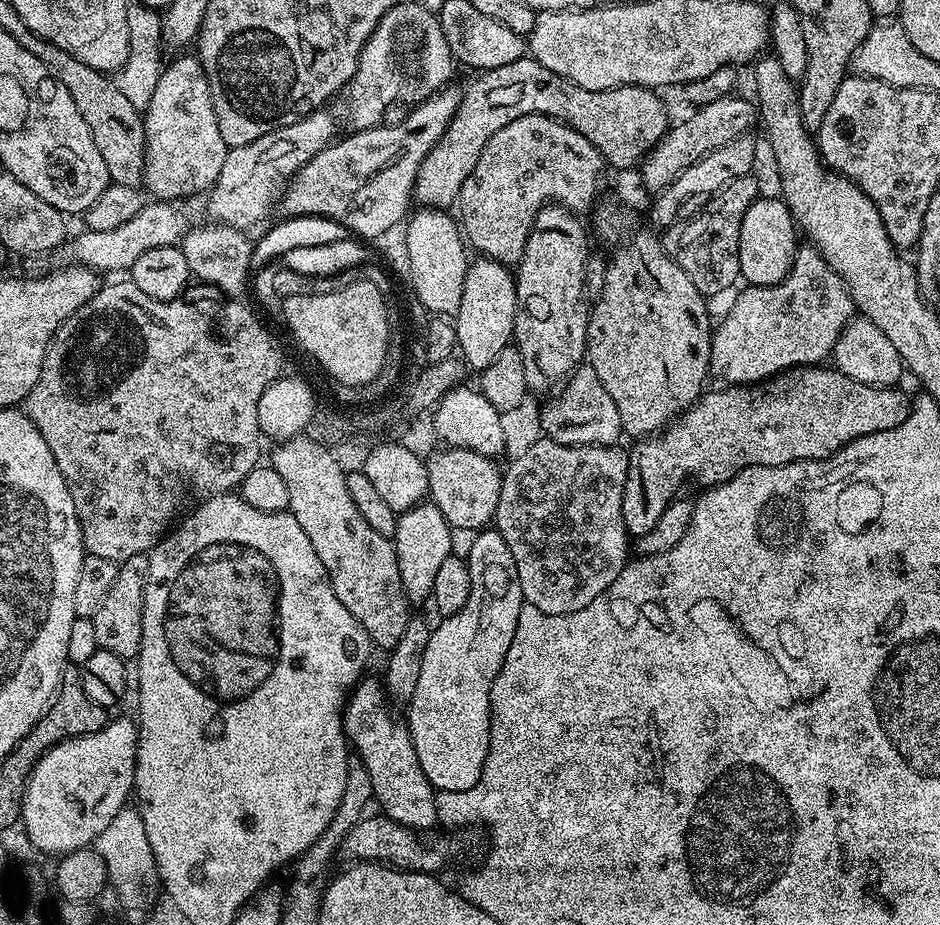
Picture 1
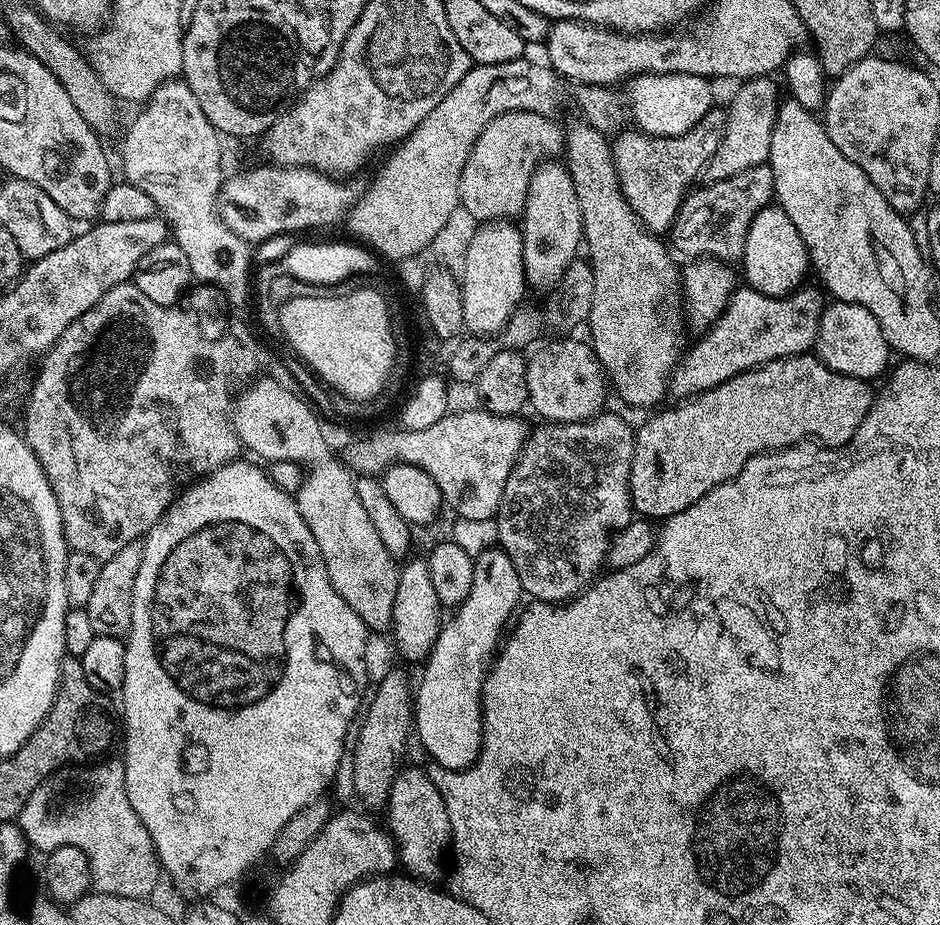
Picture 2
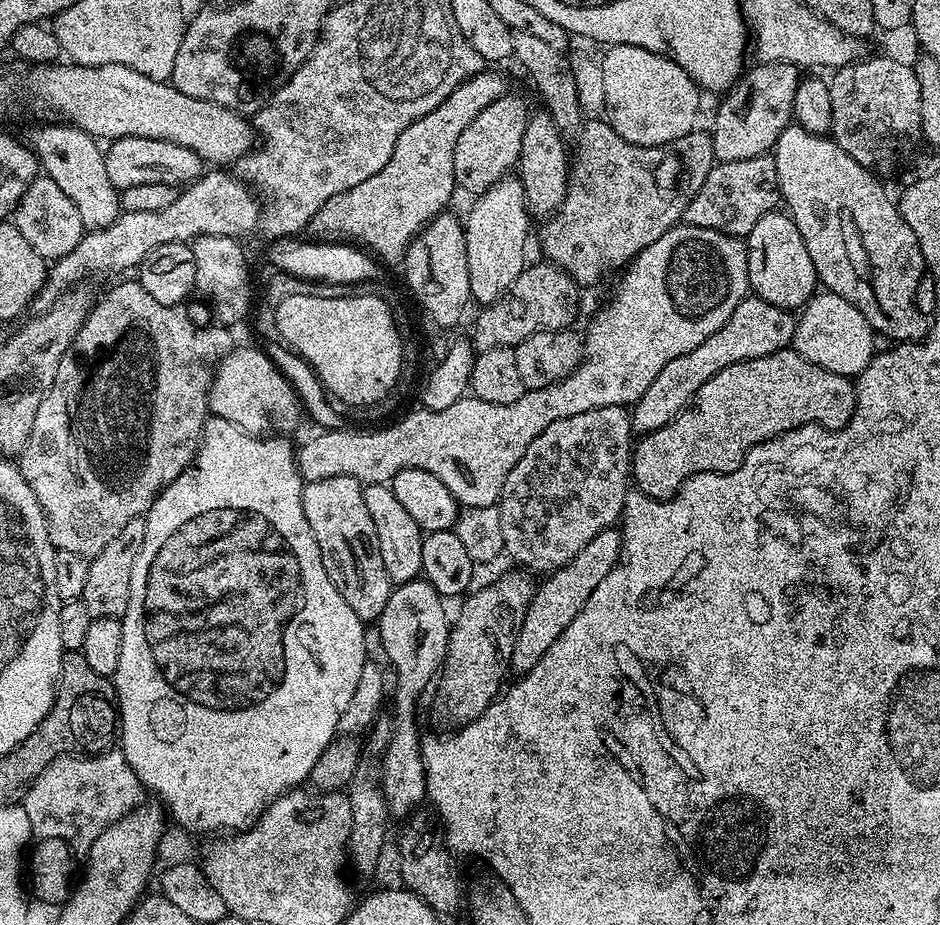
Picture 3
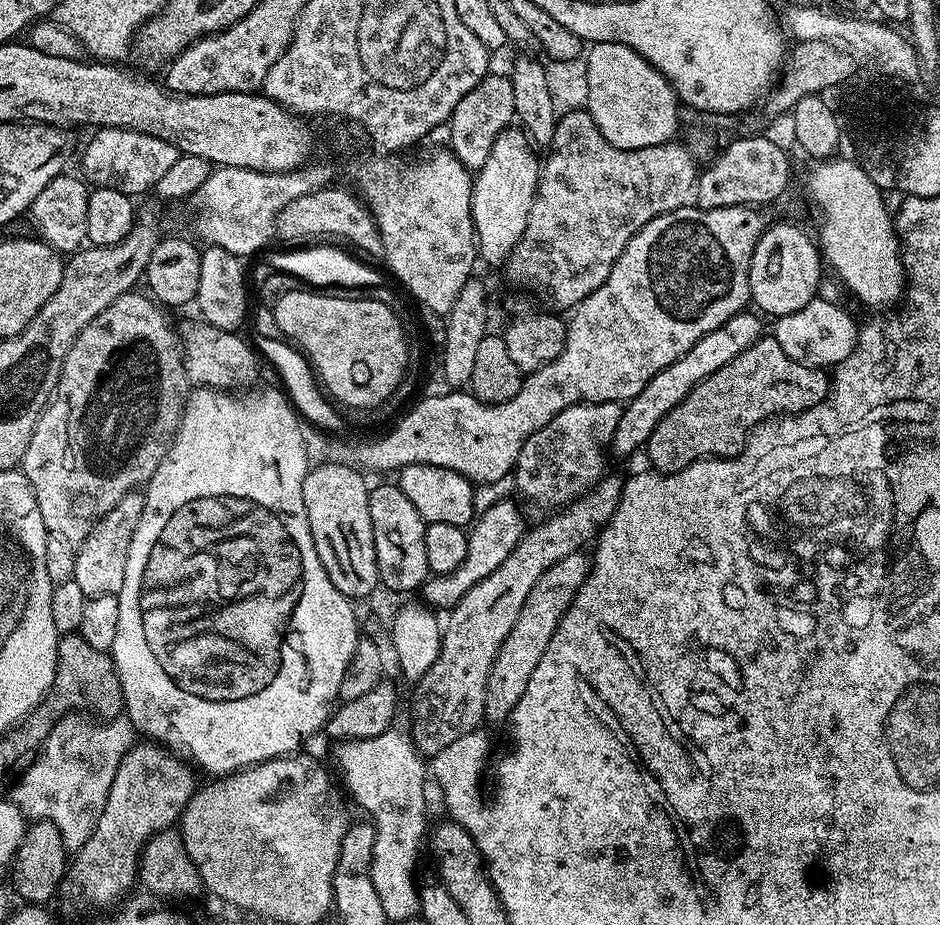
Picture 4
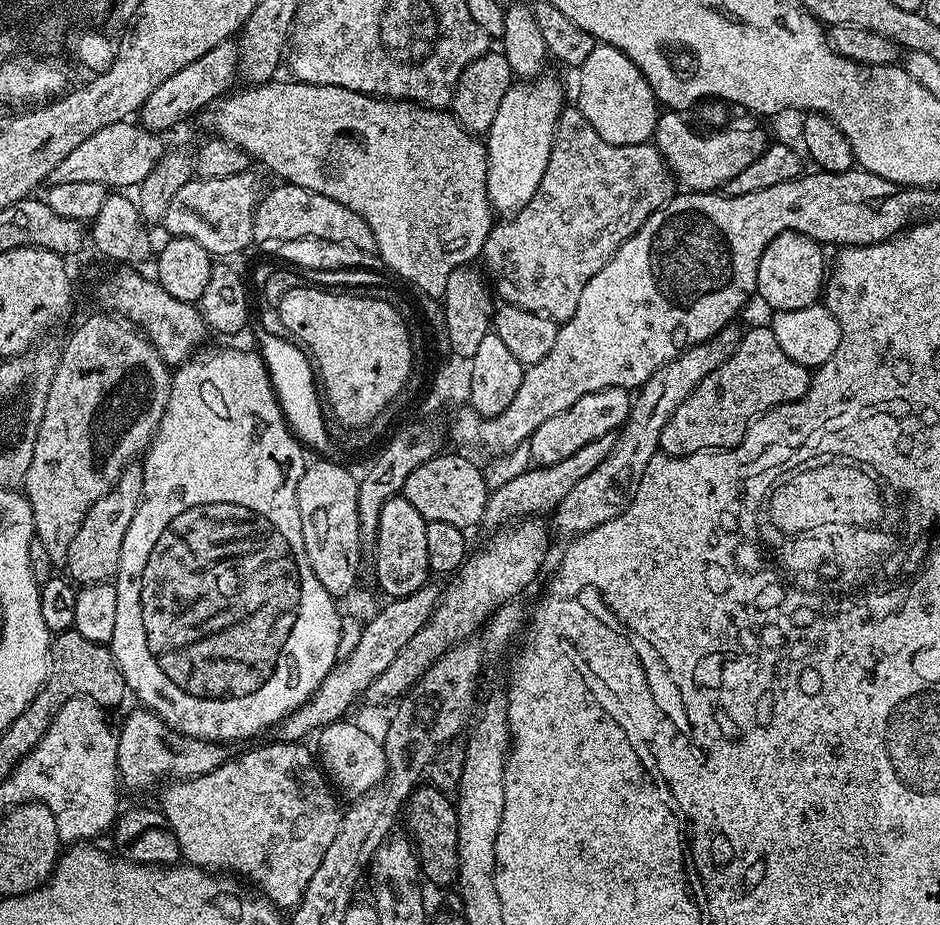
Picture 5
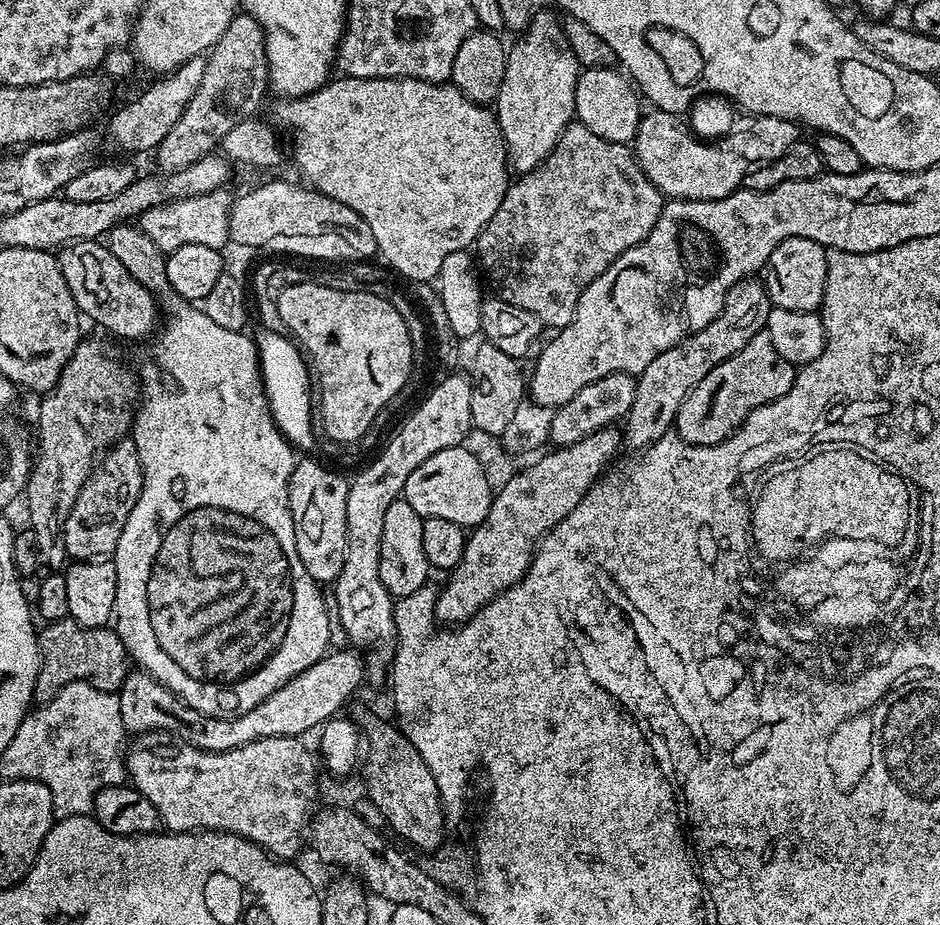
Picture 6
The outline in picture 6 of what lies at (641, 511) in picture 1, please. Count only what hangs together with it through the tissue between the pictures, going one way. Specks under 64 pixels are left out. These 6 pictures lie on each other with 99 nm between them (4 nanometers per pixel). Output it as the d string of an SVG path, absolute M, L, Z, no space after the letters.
M767 330L754 334L754 338L750 342L746 342L746 346L742 346L742 350L738 350L738 354L734 354L730 358L726 358L726 362L714 366L714 370L710 370L710 374L706 374L706 378L702 378L702 382L698 382L698 386L694 386L694 390L690 390L686 402L682 402L676 415L675 435L681 436L687 444L697 444L698 446L714 446L718 442L722 442L740 427L740 423L751 412L758 410L758 406L766 406L770 402L782 398L782 394L786 394L786 390L790 390L790 386L794 386L797 371L797 365L786 362L786 358L782 358L782 354L778 354L778 350L774 350L774 342L770 342L770 334Z

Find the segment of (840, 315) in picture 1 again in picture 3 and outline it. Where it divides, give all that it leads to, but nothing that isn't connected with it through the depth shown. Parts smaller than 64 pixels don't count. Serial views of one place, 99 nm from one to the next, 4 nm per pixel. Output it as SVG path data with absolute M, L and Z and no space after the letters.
M755 294L745 296L742 303L734 310L734 314L730 314L728 321L714 334L710 334L710 338L706 338L706 342L702 342L702 346L694 346L694 350L690 350L690 354L682 354L682 358L674 358L674 362L666 362L666 366L662 366L658 378L654 378L654 382L650 382L646 394L642 394L642 398L636 401L631 409L633 433L647 434L666 426L666 422L670 422L678 413L688 408L698 394L698 390L702 390L702 386L706 386L706 382L710 382L710 378L714 378L714 374L718 374L718 370L726 370L726 366L734 366L734 362L762 358L766 354L774 354L778 350L789 347L795 329L796 316L789 309L774 306L770 302L761 300Z

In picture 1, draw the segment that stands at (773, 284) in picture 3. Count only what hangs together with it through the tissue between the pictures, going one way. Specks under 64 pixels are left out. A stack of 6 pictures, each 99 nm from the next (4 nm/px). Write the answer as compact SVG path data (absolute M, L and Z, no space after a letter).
M765 195L757 198L746 210L746 218L742 218L742 230L738 242L738 258L740 259L740 275L748 279L749 285L768 288L771 284L782 282L790 270L796 257L798 241L798 225L792 218L792 211L783 199Z

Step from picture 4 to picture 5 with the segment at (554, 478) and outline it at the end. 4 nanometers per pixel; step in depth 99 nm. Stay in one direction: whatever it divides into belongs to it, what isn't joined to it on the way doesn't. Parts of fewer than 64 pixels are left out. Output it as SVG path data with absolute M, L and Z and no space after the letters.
M607 388L586 394L586 398L578 398L574 406L562 410L562 414L554 414L554 418L546 418L546 422L534 430L527 441L533 461L540 466L557 464L562 462L562 458L570 458L570 454L582 450L586 442L594 442L594 438L602 438L602 434L623 428L632 409L633 399L633 393L626 388Z

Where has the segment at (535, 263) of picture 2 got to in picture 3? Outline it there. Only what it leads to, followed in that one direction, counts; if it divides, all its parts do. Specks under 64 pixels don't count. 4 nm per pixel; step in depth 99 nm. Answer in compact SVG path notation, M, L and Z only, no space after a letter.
M546 110L533 111L528 117L526 134L522 134L522 150L518 165L518 179L524 187L524 200L533 217L551 217L559 212L560 204L568 195L568 170L570 152L564 149L565 137L552 121L552 115Z

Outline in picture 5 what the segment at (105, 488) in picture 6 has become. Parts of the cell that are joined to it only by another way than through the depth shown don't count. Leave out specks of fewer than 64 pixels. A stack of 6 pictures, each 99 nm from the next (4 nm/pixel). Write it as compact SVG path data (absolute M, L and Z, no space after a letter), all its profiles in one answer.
M133 462L125 468L110 491L98 498L94 506L90 506L78 534L74 534L74 542L70 542L66 561L67 575L77 585L103 584L111 581L119 572L122 538L126 538L126 530L138 510L143 494L144 469L139 463Z

